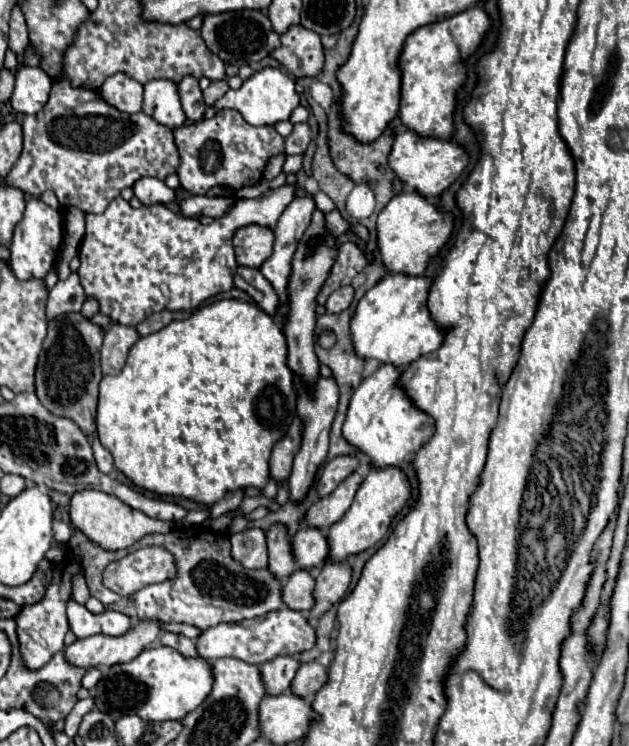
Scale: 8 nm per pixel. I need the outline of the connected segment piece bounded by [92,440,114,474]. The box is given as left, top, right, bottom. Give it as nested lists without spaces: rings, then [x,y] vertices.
[[[94,440],[92,448],[94,448],[94,458],[96,458],[96,466],[98,466],[98,470],[104,472],[104,474],[110,474],[112,468],[114,468],[112,454],[110,454],[106,448],[102,448],[102,444],[100,444],[98,440]]]

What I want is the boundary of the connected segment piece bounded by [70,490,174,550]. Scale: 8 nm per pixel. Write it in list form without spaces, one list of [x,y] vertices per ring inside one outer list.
[[[82,490],[82,492],[76,492],[72,496],[72,500],[70,500],[70,522],[92,544],[98,544],[100,548],[106,548],[106,550],[122,550],[122,548],[136,544],[146,534],[154,534],[154,532],[166,534],[174,528],[172,522],[154,520],[154,518],[146,516],[144,512],[130,508],[128,504],[124,504],[116,496],[110,496],[110,494],[104,494],[98,490]]]

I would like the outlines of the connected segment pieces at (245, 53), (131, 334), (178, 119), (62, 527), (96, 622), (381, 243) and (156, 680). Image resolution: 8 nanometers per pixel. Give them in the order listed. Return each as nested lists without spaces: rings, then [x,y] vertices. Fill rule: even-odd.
[[[238,10],[208,14],[202,26],[202,38],[208,48],[228,64],[250,64],[266,58],[280,44],[280,36],[274,32],[270,20],[260,10]]]
[[[110,324],[110,328],[104,334],[104,344],[102,344],[102,372],[104,374],[122,372],[128,350],[138,338],[140,336],[134,326]]]
[[[152,80],[144,84],[142,112],[158,120],[158,124],[178,128],[184,126],[184,112],[176,92],[176,84],[170,80]]]
[[[54,520],[52,528],[54,528],[54,540],[56,540],[56,544],[64,544],[70,538],[70,534],[72,534],[72,526],[64,524],[60,520]]]
[[[74,600],[68,602],[68,622],[70,622],[70,630],[78,638],[88,638],[94,634],[122,636],[132,628],[132,620],[126,614],[114,610],[108,610],[104,614],[92,614]]]
[[[402,190],[382,208],[376,220],[376,240],[384,268],[394,274],[422,276],[430,258],[434,258],[438,250],[448,242],[452,234],[452,220],[454,218],[450,214],[440,212],[416,190]]]
[[[154,646],[142,650],[134,660],[116,664],[106,670],[96,686],[96,708],[114,720],[130,714],[146,722],[182,720],[188,712],[198,708],[212,690],[210,664],[204,658],[184,658],[168,646]]]

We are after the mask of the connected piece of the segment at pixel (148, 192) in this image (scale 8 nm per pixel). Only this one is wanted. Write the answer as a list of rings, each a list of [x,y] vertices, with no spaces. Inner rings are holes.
[[[140,178],[134,182],[132,190],[142,204],[164,204],[174,200],[174,190],[158,178]]]

